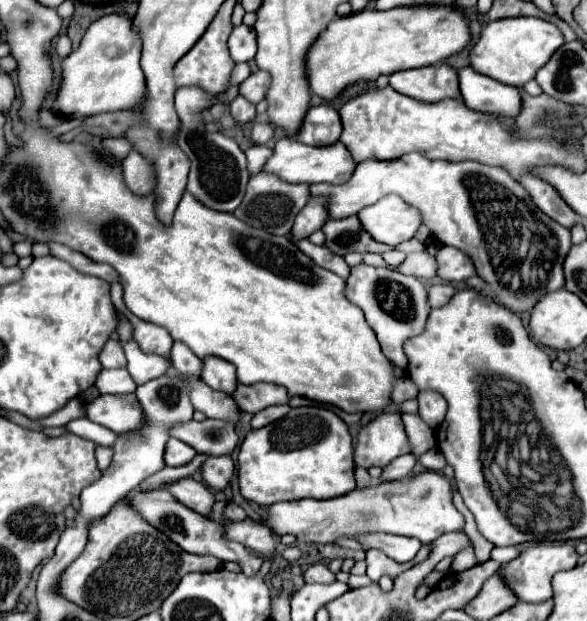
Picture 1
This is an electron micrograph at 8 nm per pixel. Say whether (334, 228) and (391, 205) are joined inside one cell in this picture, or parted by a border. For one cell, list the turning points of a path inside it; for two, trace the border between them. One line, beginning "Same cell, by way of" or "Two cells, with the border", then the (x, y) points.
Two cells, with the border (358, 214), (359, 219), (362, 221), (363, 227), (377, 241), (379, 241), (379, 243), (394, 246)

